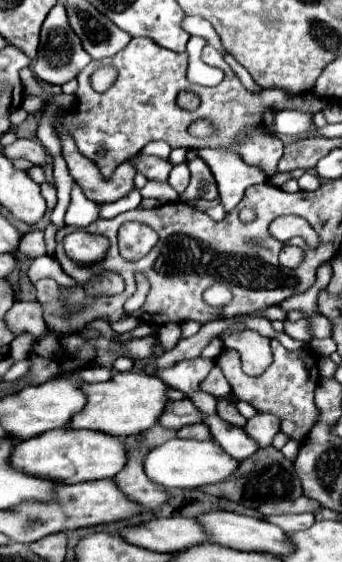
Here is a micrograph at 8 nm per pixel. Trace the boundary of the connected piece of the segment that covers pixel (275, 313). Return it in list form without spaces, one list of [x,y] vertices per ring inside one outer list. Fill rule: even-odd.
[[[271,306],[264,310],[255,311],[250,315],[255,315],[255,317],[267,317],[270,321],[284,321],[286,320],[287,312],[282,310],[279,306]]]

